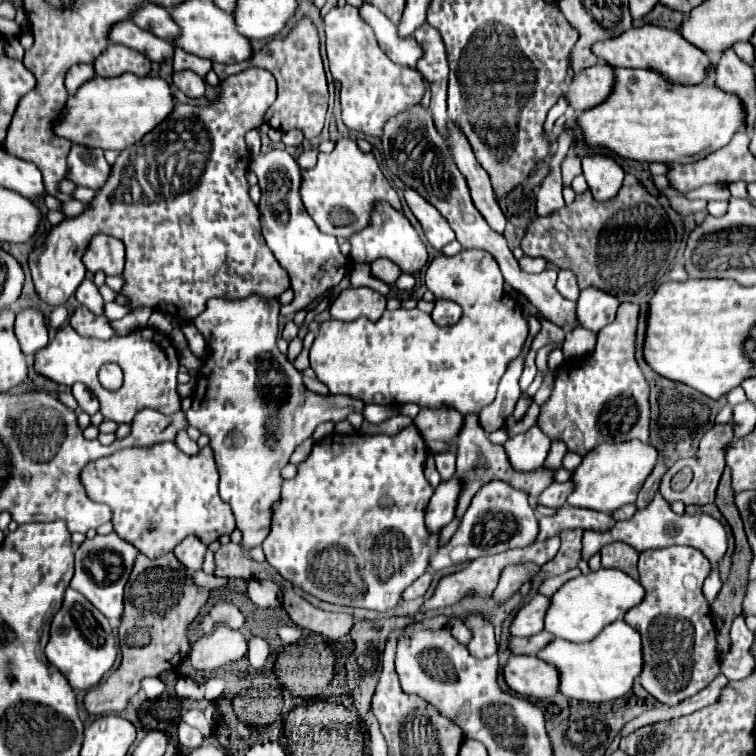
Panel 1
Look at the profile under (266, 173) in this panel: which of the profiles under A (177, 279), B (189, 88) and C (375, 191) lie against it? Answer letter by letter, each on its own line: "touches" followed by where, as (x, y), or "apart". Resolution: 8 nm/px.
A: touches (270, 249)
B: apart
C: touches (309, 213)

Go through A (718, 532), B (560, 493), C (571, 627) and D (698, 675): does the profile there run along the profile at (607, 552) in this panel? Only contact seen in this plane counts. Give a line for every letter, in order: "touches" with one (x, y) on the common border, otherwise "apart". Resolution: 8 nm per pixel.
A: touches (620, 542)
B: apart
C: touches (621, 571)
D: touches (637, 568)

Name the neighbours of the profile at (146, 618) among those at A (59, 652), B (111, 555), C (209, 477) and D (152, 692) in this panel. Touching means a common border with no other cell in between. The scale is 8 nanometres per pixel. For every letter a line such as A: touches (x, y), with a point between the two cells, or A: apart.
A: touches (116, 640)
B: touches (124, 589)
C: touches (155, 557)
D: touches (146, 677)

